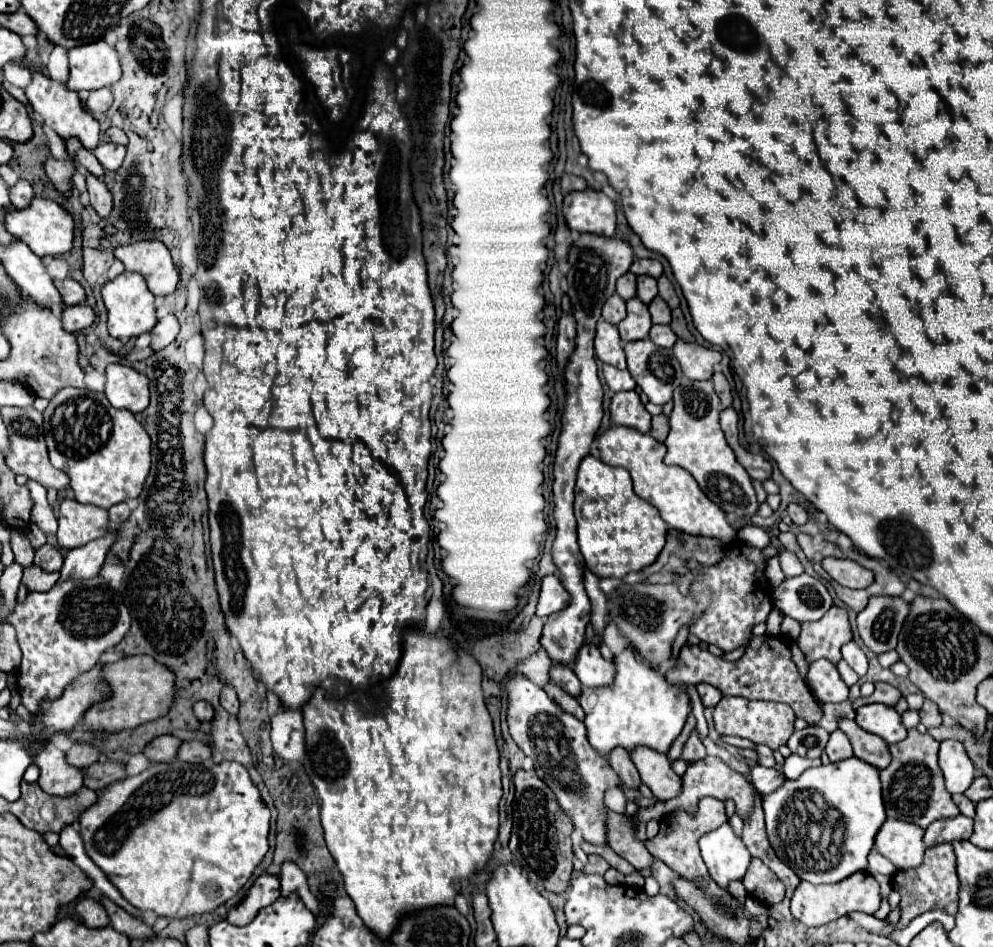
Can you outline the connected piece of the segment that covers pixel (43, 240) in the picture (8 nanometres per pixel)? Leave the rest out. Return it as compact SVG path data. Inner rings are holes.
M34 197L28 207L24 209L12 209L6 213L4 221L6 231L10 231L14 237L24 241L38 257L46 255L60 255L68 253L72 249L74 241L74 221L70 213L66 213L58 203L44 199L44 197Z

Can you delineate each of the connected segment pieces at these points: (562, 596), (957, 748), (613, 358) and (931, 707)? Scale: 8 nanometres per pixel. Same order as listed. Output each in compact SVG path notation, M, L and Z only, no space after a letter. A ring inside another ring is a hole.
M556 575L542 577L540 597L538 597L538 605L536 605L536 615L538 617L548 617L548 615L564 609L566 601L568 601L568 591L564 589L562 581Z
M954 739L942 741L938 763L940 763L940 769L946 779L946 789L950 793L964 793L970 787L972 779L976 777L974 763L968 757L968 753L960 741L954 741Z
M604 319L598 321L594 351L602 363L614 365L618 369L626 369L626 357L624 357L624 349L622 349L618 329L612 323L606 323Z
M930 699L924 701L922 709L920 709L920 721L926 725L926 727L936 727L942 723L942 713L938 711L936 703L932 703Z

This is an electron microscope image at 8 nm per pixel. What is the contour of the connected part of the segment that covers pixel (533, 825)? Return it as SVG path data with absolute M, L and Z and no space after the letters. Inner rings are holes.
M518 769L514 775L514 785L516 785L516 797L514 797L514 815L512 815L512 837L510 837L510 851L522 865L522 869L528 873L530 881L542 883L546 891L552 893L564 893L574 867L572 867L572 821L564 815L560 809L554 793L550 787L536 777L534 771L524 771Z

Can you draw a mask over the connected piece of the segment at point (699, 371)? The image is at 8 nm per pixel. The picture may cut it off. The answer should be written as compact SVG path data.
M682 339L672 347L676 359L680 361L682 373L692 381L706 381L712 377L712 369L720 363L720 353L716 349L708 349L696 343L686 343Z

